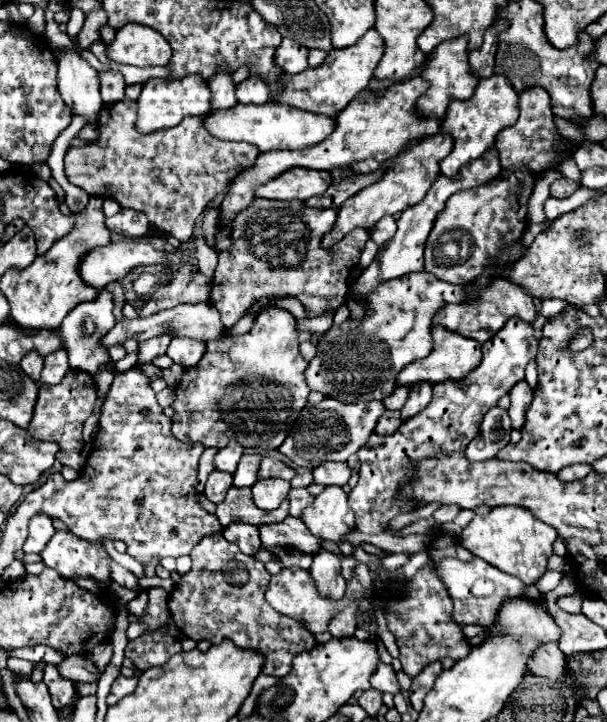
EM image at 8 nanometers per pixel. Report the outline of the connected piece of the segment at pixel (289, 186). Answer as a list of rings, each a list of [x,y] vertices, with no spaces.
[[[291,168],[281,176],[269,180],[267,184],[255,190],[259,198],[273,200],[309,200],[319,196],[329,188],[329,172],[327,170],[309,170],[309,168]]]

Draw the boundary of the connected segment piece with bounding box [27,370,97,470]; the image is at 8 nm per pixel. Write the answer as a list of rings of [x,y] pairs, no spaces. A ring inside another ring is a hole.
[[[69,370],[65,378],[59,384],[39,384],[39,396],[35,404],[33,418],[29,422],[29,436],[35,440],[51,440],[59,444],[59,462],[63,466],[71,466],[75,470],[83,468],[83,458],[81,458],[81,448],[83,448],[83,424],[93,412],[97,400],[97,388],[93,382],[93,376],[87,372],[75,372]]]

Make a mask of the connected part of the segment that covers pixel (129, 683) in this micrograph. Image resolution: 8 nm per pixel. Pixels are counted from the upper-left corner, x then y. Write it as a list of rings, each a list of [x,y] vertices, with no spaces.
[[[119,676],[113,686],[111,686],[111,692],[107,696],[107,704],[117,704],[121,698],[125,698],[127,694],[131,694],[133,690],[137,688],[137,678],[125,678],[125,676]]]

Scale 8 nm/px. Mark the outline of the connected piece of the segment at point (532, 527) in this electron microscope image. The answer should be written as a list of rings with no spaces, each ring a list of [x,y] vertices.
[[[495,506],[487,516],[475,516],[461,532],[461,546],[483,558],[487,564],[507,572],[511,576],[519,576],[523,584],[535,584],[547,570],[547,562],[553,554],[553,542],[557,538],[557,530],[537,520],[523,508],[517,506]]]

